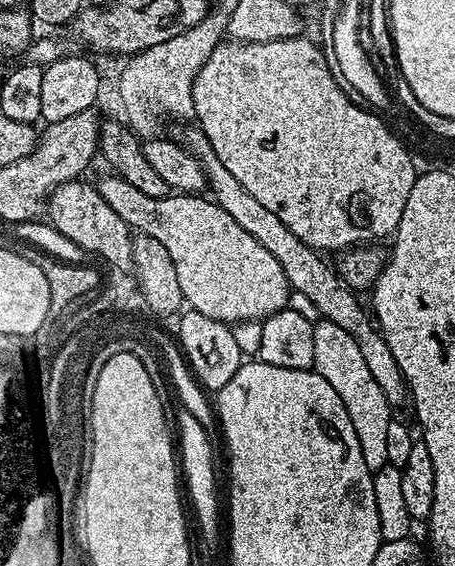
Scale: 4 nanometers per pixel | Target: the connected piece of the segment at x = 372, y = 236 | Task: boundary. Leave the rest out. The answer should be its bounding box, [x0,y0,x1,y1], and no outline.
[193,34,402,254]

